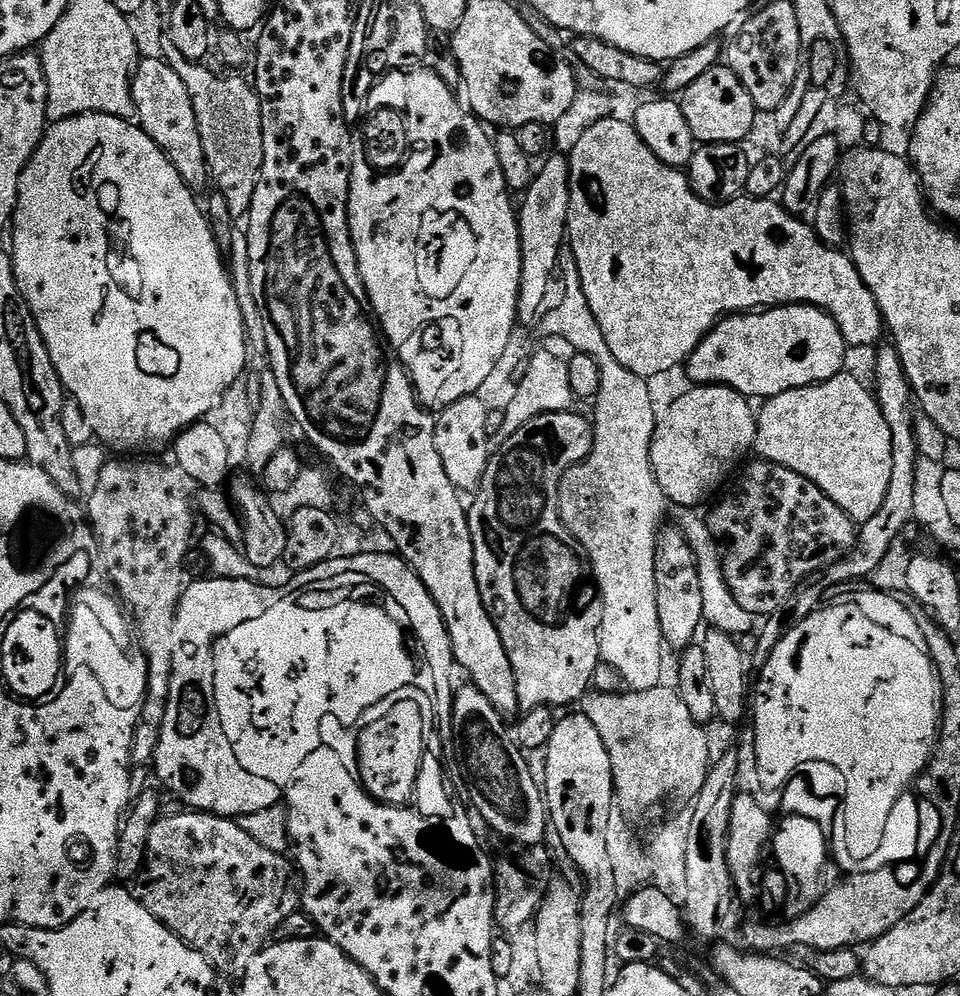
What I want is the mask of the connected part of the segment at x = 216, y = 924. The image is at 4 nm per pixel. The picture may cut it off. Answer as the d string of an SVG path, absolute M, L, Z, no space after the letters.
M180 810L177 816L164 814L149 836L138 899L177 938L201 952L221 977L240 978L246 966L273 939L272 932L278 931L280 923L301 907L302 896L294 879L293 865L284 859L281 853L258 846L235 819L195 810Z

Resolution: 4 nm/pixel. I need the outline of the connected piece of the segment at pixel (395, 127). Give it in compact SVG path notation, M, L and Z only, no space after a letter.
M401 70L381 77L367 98L367 112L358 129L352 132L352 158L350 190L348 191L348 225L352 231L352 245L356 251L356 261L360 267L360 277L372 303L375 319L380 319L379 327L384 327L383 335L394 349L399 361L412 377L412 387L425 409L443 410L458 402L463 396L479 393L480 387L492 376L492 371L500 364L512 331L518 328L516 307L522 278L522 246L520 245L520 221L513 197L502 178L502 166L498 166L498 154L489 129L463 103L456 101L457 93L438 74L429 70Z

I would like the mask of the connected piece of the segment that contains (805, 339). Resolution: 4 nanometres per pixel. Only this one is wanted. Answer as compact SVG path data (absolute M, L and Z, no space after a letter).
M781 304L778 308L765 308L750 312L737 312L721 318L702 338L702 342L690 354L686 371L696 386L722 384L749 398L777 396L786 390L821 384L845 371L846 345L834 318L811 304Z

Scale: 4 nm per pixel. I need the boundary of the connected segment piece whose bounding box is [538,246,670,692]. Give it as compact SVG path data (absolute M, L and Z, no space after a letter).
M565 246L560 250L558 265L559 279L564 279L564 297L557 302L556 308L549 307L543 313L538 328L548 336L557 336L572 347L573 353L585 352L598 362L602 370L602 384L594 401L594 435L592 452L580 464L568 468L559 484L560 520L567 530L576 528L573 538L580 545L600 590L604 603L604 617L600 627L600 659L608 663L621 675L625 685L633 691L642 691L657 687L663 680L662 650L664 635L658 626L658 602L656 601L656 537L665 523L664 515L670 509L670 501L658 486L656 475L652 470L652 439L658 419L658 409L650 402L645 377L626 370L610 354L606 338L602 338L602 326L594 318L586 302L586 294L580 285L578 266L571 248Z

